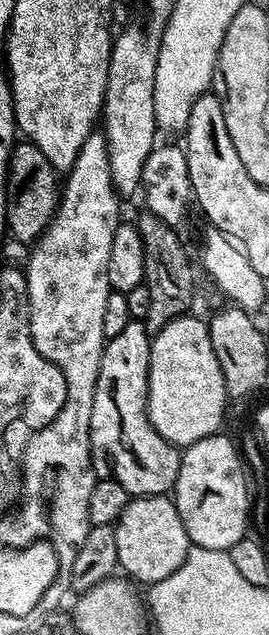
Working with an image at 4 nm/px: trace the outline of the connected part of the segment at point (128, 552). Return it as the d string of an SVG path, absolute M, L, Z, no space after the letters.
M168 495L129 498L126 509L114 526L118 537L119 570L137 584L151 585L162 581L170 577L170 573L177 571L188 559L188 534L182 525L182 517L175 502Z

